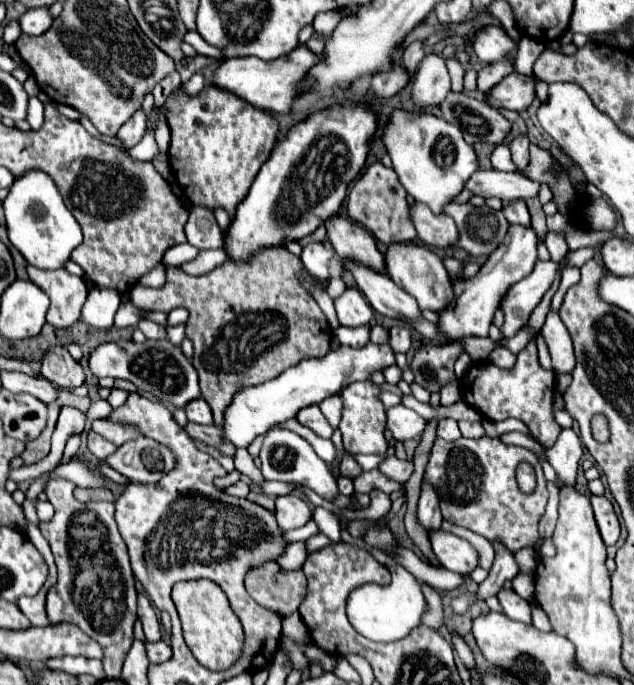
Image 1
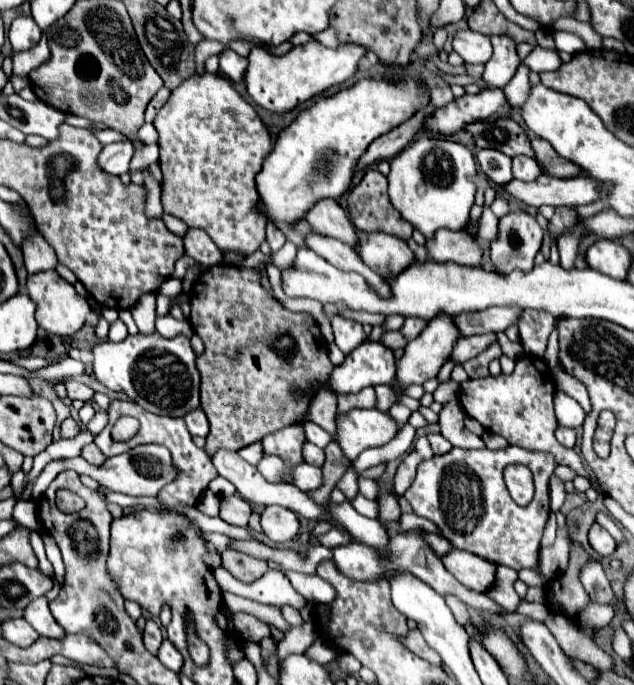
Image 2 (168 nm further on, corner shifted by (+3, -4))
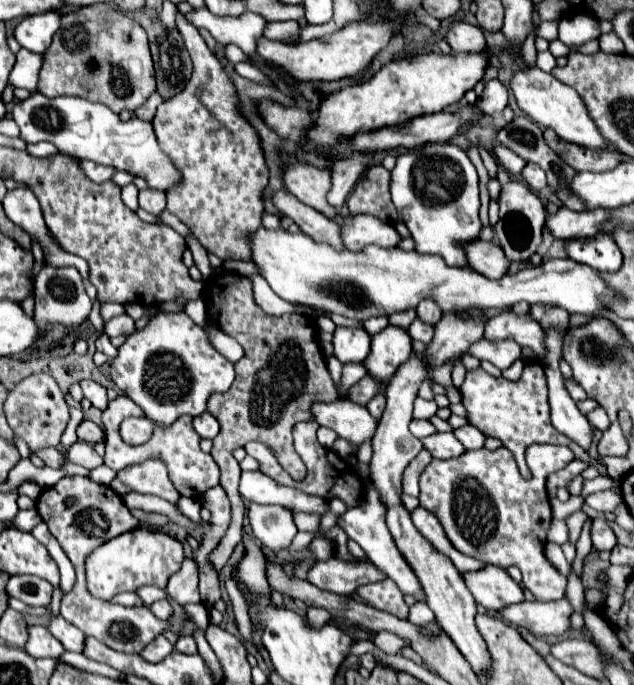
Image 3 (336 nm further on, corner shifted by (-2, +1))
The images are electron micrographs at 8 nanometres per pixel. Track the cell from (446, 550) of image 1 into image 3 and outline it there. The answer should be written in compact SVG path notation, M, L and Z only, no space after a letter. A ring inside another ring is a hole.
M486 564L480 570L472 572L462 572L464 582L468 584L468 590L472 592L474 600L484 606L486 610L498 612L506 604L516 604L522 602L522 588L518 582L510 578L506 570L494 564Z

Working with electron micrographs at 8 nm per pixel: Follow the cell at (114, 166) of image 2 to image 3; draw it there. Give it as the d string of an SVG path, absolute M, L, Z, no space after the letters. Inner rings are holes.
M84 160L82 162L82 170L84 170L84 174L90 178L90 180L94 180L94 182L106 182L106 180L110 180L114 174L116 174L116 168L108 168L108 166L104 166L104 164L92 164L92 160Z

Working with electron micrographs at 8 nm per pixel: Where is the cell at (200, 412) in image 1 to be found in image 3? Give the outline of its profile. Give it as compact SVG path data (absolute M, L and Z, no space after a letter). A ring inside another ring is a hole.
M204 412L204 414L196 416L194 418L194 428L202 438L214 438L218 434L218 430L220 430L218 420L210 412Z

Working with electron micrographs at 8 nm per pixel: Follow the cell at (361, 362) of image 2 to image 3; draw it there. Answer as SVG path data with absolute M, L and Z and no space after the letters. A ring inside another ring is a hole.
M386 326L382 332L372 336L372 346L364 368L372 378L390 380L398 366L408 360L412 354L412 340L406 330L396 326Z

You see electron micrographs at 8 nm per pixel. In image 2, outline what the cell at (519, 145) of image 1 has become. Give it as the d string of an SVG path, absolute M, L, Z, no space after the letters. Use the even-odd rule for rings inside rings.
M513 157L513 175L519 181L535 181L541 175L541 169L529 157Z

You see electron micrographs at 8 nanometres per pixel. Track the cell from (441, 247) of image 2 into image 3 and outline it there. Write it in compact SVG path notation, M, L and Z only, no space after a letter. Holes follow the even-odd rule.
M472 240L464 244L468 266L488 278L500 278L508 270L508 260L500 246L484 240Z

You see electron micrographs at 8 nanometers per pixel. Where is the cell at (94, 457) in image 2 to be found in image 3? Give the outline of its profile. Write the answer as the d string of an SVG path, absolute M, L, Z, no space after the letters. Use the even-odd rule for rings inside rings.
M78 440L78 442L74 442L74 444L70 446L70 450L68 450L68 460L74 462L74 464L84 466L84 468L88 468L88 470L92 470L92 468L96 468L96 466L102 464L102 458L96 454L94 446L92 446L92 444L84 444L82 440Z

